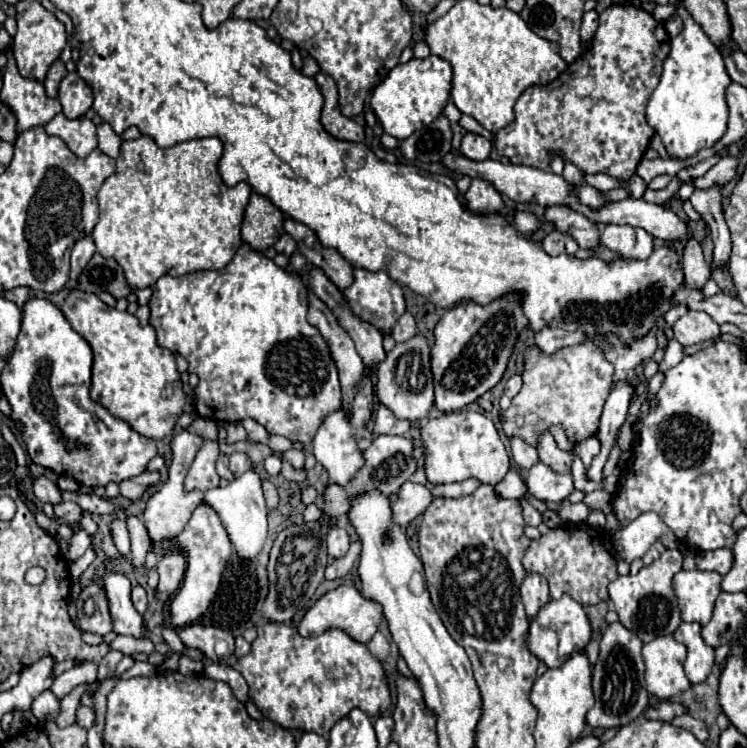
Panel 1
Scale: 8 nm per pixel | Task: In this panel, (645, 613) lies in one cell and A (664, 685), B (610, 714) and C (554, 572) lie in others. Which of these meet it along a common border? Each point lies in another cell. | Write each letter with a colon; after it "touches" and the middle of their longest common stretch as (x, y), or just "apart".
A: touches (657, 636)
B: touches (631, 631)
C: touches (607, 588)

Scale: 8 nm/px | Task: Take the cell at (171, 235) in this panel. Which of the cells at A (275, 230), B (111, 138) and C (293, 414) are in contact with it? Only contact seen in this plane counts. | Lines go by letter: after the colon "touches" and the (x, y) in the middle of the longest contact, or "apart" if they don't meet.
A: touches (243, 216)
B: touches (120, 150)
C: touches (199, 270)

